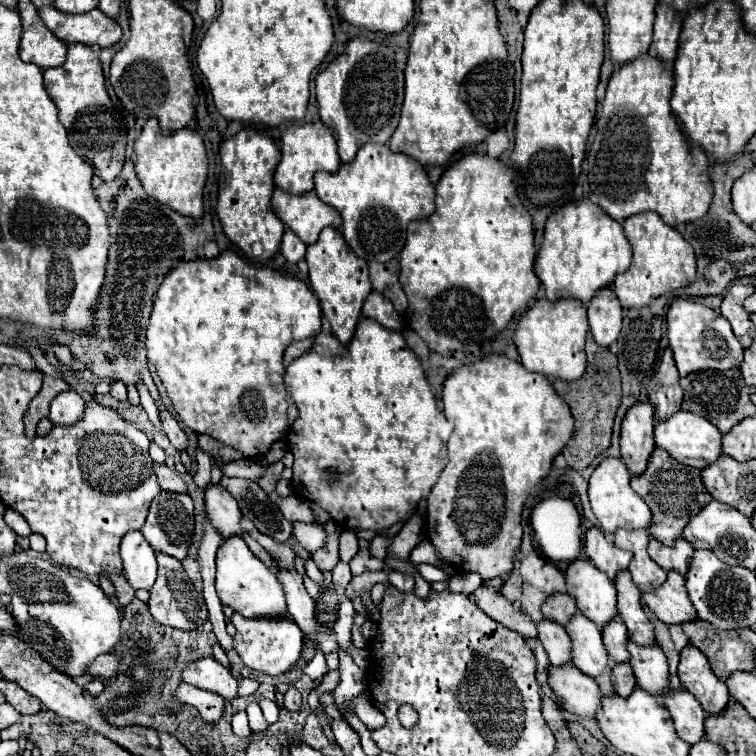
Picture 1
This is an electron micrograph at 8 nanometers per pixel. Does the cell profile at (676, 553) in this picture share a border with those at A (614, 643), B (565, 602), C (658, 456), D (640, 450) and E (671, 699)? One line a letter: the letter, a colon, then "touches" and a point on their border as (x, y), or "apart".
A: apart
B: apart
C: touches (664, 542)
D: apart
E: apart

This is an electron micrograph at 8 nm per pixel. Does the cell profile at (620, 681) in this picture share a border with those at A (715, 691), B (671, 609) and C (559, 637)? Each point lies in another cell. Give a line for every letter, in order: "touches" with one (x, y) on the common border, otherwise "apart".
A: apart
B: apart
C: apart

